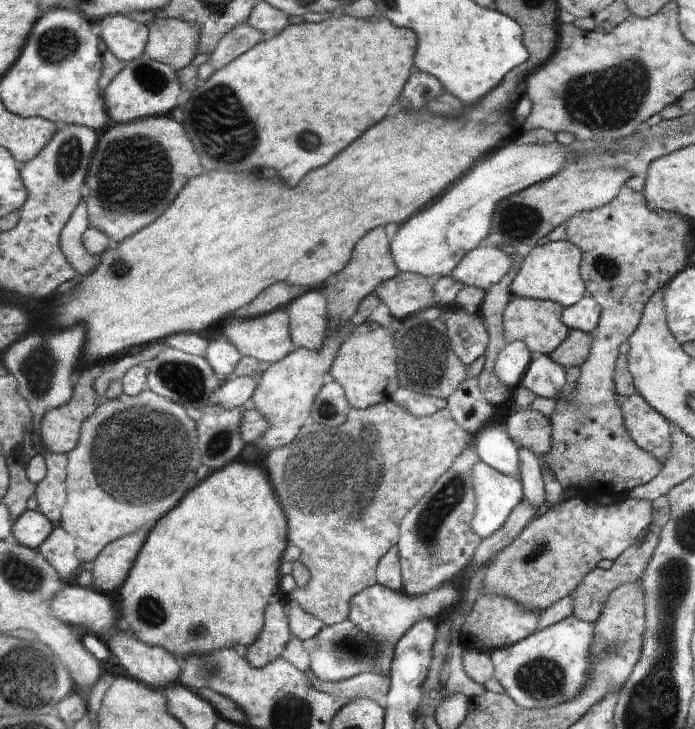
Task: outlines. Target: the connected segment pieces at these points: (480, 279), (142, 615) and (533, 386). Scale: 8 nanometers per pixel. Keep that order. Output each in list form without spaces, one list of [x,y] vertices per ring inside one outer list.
[[[481,243],[480,247],[467,252],[451,276],[464,287],[474,286],[485,291],[497,284],[504,274],[508,274],[514,259],[519,258],[498,247]]]
[[[242,462],[226,464],[224,472],[210,474],[202,484],[198,484],[192,492],[188,492],[188,496],[184,496],[184,500],[180,502],[180,508],[176,508],[168,516],[164,516],[164,520],[158,522],[158,526],[146,540],[140,558],[136,561],[136,566],[132,569],[126,584],[121,588],[122,596],[120,596],[119,604],[123,619],[128,622],[128,625],[125,626],[131,629],[142,642],[146,642],[150,646],[164,646],[166,650],[176,654],[177,658],[184,659],[188,654],[210,655],[222,648],[236,647],[243,651],[250,644],[256,643],[263,632],[264,610],[268,606],[270,596],[274,594],[274,590],[278,586],[278,568],[280,568],[280,556],[282,556],[284,548],[286,548],[286,516],[284,516],[280,504],[276,502],[264,472],[258,470],[258,466],[250,466],[250,464],[242,464]]]
[[[549,355],[535,356],[532,357],[520,384],[552,403],[567,386],[566,371],[564,366],[556,364]]]

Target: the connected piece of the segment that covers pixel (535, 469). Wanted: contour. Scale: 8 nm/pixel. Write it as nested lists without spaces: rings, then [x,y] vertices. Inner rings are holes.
[[[518,448],[520,477],[524,487],[524,500],[532,504],[537,511],[546,508],[546,494],[541,474],[540,460],[531,450]]]

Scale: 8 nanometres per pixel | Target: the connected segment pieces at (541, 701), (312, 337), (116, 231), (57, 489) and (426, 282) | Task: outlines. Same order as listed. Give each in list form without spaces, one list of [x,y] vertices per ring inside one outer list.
[[[570,614],[510,647],[490,650],[494,677],[522,708],[550,708],[576,698],[584,686],[591,684],[595,626],[595,622],[578,620]]]
[[[304,290],[288,305],[292,350],[320,350],[328,336],[328,303],[320,291]]]
[[[169,115],[135,119],[128,124],[117,124],[105,132],[100,146],[93,157],[91,175],[88,176],[90,224],[100,228],[121,243],[138,234],[142,228],[158,220],[170,204],[176,200],[178,190],[182,190],[188,178],[202,174],[202,166],[190,144],[182,123]]]
[[[46,446],[41,453],[46,456],[49,472],[38,488],[38,509],[52,520],[55,527],[62,527],[64,508],[68,504],[69,454],[54,454]]]
[[[398,271],[394,278],[380,284],[373,292],[390,309],[396,319],[406,319],[436,306],[434,278]]]

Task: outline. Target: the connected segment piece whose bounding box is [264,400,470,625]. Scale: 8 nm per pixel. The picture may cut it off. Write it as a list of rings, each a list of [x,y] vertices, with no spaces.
[[[388,400],[388,402],[372,404],[371,407],[365,409],[351,407],[347,414],[347,422],[336,427],[329,428],[327,425],[309,420],[303,424],[303,428],[295,440],[285,446],[269,451],[267,458],[264,458],[264,462],[266,468],[268,468],[268,474],[272,476],[272,488],[276,488],[276,496],[278,496],[280,504],[284,506],[284,512],[288,512],[288,540],[292,540],[292,544],[300,548],[300,552],[302,552],[300,562],[310,572],[308,584],[304,588],[296,588],[296,590],[288,593],[289,600],[294,600],[296,604],[300,604],[306,612],[312,612],[312,616],[322,620],[324,625],[338,624],[346,620],[352,597],[380,581],[378,579],[379,560],[387,554],[393,545],[398,543],[399,527],[402,525],[404,516],[426,492],[435,486],[440,476],[443,476],[444,472],[451,468],[455,460],[459,458],[460,452],[467,448],[469,439],[468,432],[464,432],[464,429],[460,428],[459,423],[451,415],[447,407],[428,416],[416,416],[393,400]]]

